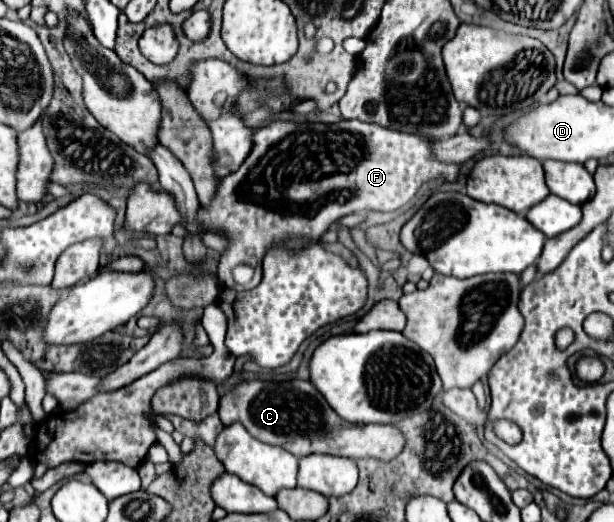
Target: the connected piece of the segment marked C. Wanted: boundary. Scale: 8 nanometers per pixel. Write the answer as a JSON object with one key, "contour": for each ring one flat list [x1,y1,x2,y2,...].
{"contour":[[304,380,244,382,220,398,218,414,224,426,240,422,260,442,284,448,296,458,310,454,330,454,352,460,374,458,380,462,390,462,406,446,406,436,392,424,350,424,342,420,326,402,326,398,318,394,318,388]]}

